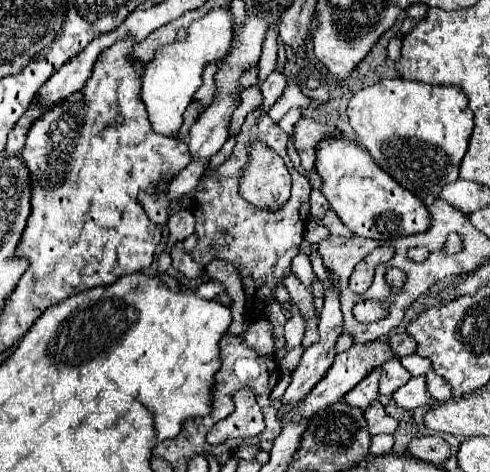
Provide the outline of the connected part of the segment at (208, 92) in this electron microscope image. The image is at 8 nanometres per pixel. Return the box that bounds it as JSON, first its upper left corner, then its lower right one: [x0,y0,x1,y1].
[196,63,216,109]

